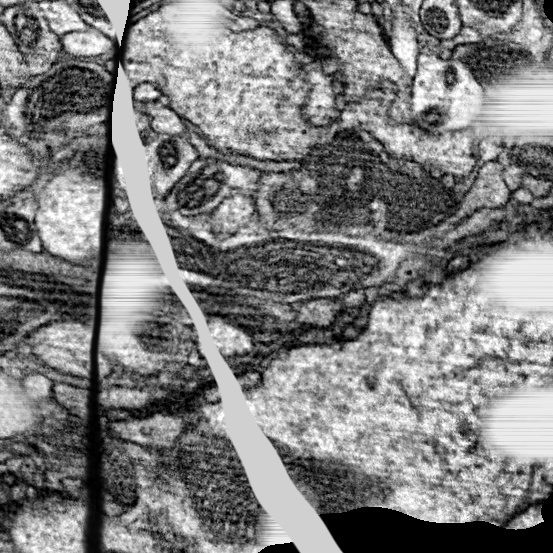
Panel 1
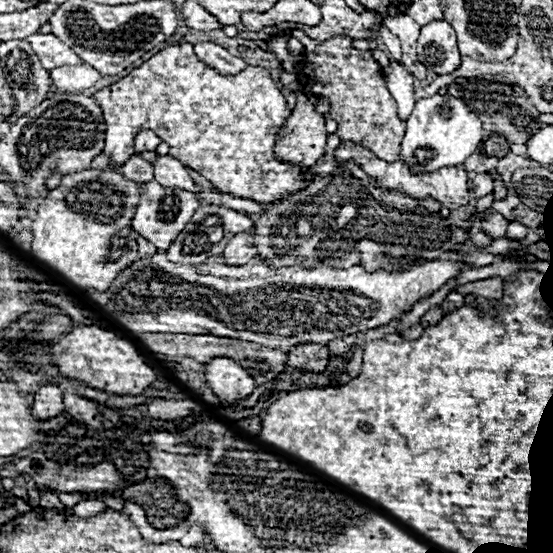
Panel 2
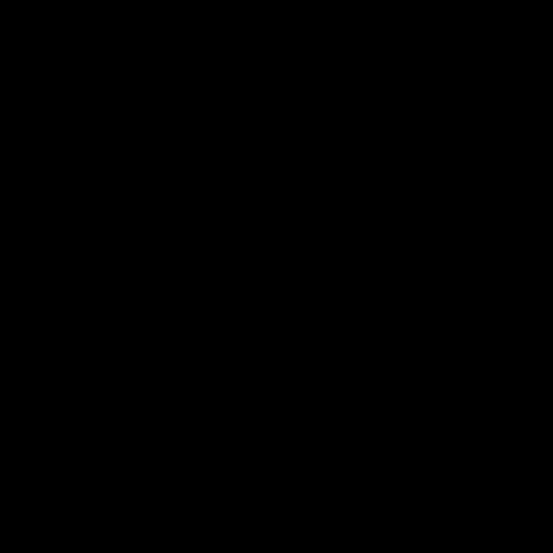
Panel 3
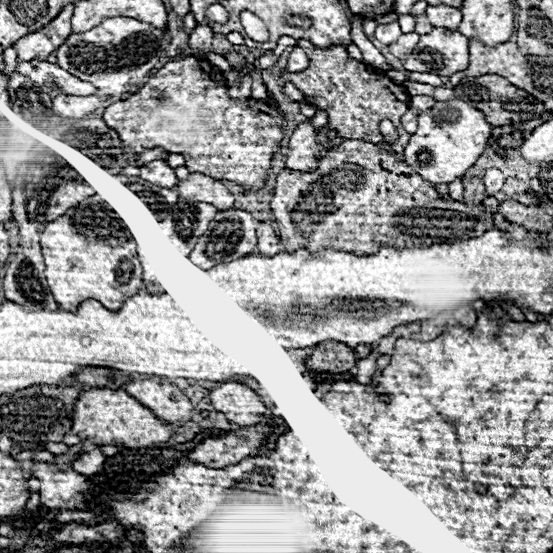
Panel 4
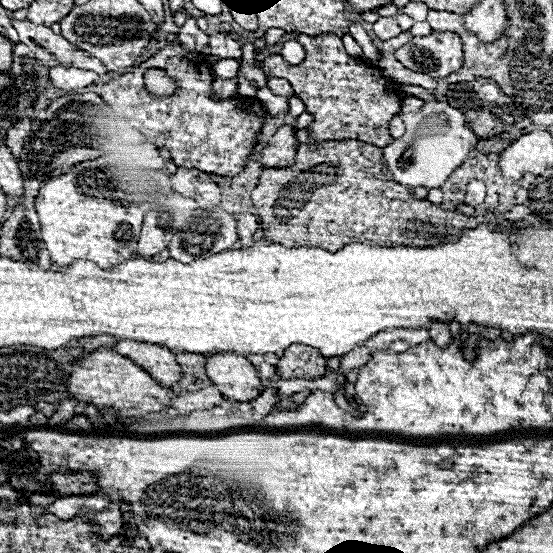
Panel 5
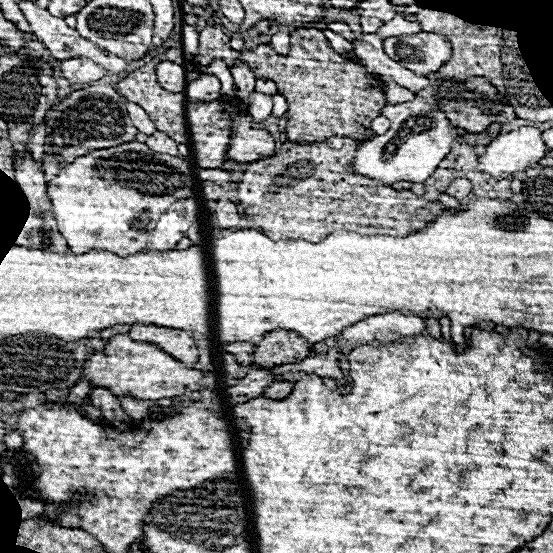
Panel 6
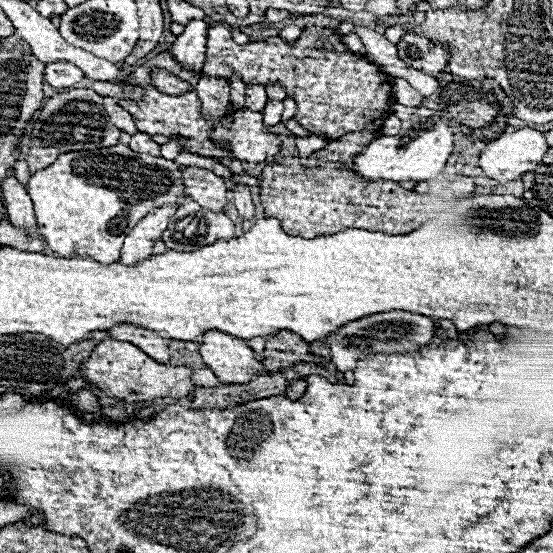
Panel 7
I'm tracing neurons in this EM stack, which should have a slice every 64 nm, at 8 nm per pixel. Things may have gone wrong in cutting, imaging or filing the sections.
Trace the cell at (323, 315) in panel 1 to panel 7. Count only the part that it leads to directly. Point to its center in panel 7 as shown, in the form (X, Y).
(285, 349)

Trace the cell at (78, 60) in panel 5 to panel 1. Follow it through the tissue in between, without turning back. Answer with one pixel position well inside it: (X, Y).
(62, 17)

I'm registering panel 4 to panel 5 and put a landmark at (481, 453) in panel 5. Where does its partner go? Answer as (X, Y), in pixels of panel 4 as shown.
(510, 481)

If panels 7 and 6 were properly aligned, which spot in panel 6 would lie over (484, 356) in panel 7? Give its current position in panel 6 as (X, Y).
(477, 357)

